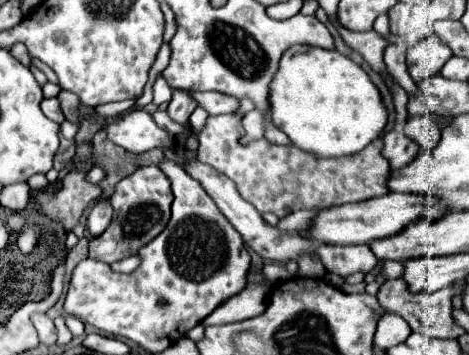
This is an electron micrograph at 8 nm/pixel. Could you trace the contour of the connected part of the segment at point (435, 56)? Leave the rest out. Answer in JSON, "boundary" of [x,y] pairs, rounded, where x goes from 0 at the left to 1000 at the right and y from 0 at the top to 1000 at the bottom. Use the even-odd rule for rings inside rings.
{"boundary":[[[921,93],[910,107],[898,107],[898,118],[889,118],[881,135],[868,138],[868,208],[885,237],[940,208],[945,180],[962,163],[962,141]]]}

